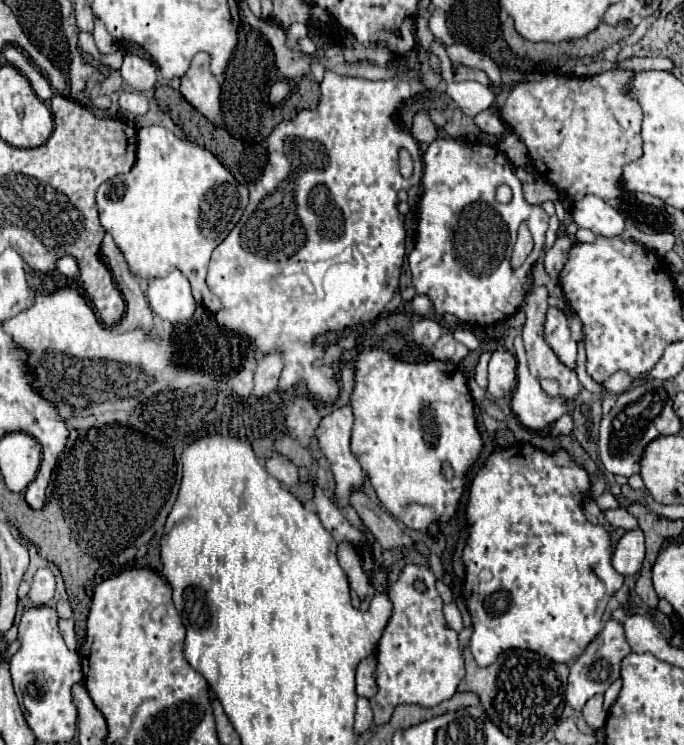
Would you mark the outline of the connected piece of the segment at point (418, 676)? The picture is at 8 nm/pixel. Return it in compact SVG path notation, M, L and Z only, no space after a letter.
M408 563L400 579L388 587L394 613L376 651L378 693L370 699L376 725L388 723L396 705L414 703L420 707L434 707L448 701L464 677L464 659L458 649L458 633L446 625L442 599L434 583L436 579L430 569Z

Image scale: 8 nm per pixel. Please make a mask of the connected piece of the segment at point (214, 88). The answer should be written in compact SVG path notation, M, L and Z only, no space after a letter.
M198 53L190 63L188 73L182 77L180 93L208 121L214 121L220 115L220 83L210 73L208 65L210 55Z

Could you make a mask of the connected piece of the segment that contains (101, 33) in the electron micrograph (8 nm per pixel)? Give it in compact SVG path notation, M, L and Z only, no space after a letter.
M94 19L94 31L92 31L92 35L94 35L96 47L98 47L100 53L111 54L116 49L119 49L119 47L116 47L116 41L112 39L112 35L106 31L104 23L100 23L100 19Z

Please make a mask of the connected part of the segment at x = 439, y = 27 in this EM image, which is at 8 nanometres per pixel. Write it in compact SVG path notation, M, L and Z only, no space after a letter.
M432 11L428 23L430 23L430 31L432 31L438 39L442 39L444 45L454 43L454 39L452 39L450 33L448 33L448 27L446 27L446 17L444 17L444 13L440 13L440 11Z

